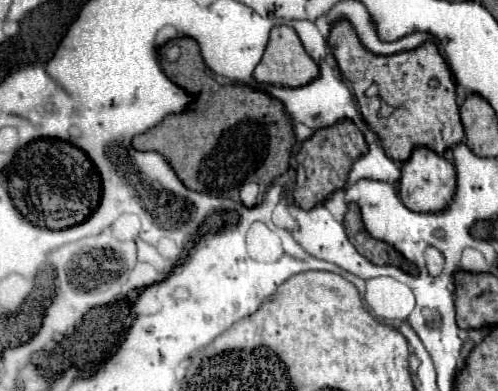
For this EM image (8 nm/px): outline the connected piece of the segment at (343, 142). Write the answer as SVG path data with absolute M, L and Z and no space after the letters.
M347 119L315 131L313 137L303 141L301 151L295 155L297 181L293 189L293 203L301 209L311 209L317 203L325 201L325 197L331 195L333 191L343 189L353 161L359 159L363 153L367 153L367 143L363 139L363 133Z

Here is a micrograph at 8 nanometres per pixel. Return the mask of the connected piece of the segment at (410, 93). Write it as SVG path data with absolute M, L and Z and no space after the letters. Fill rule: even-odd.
M339 21L331 27L327 43L341 75L351 85L357 101L361 101L369 85L375 83L379 87L379 97L397 109L387 119L381 119L381 123L367 123L377 133L387 157L391 157L393 161L407 161L415 147L429 147L431 151L441 155L445 149L463 141L465 133L455 101L455 83L445 59L439 55L437 47L431 41L413 51L381 57L369 53L359 43L349 21ZM433 77L441 83L435 89L429 87L429 79Z

